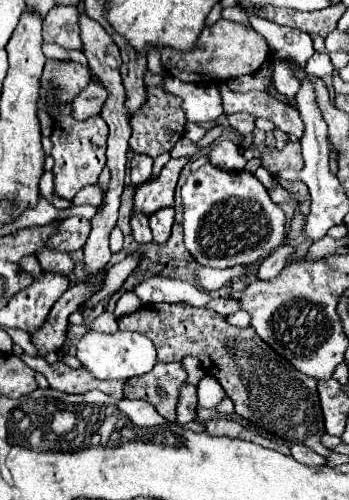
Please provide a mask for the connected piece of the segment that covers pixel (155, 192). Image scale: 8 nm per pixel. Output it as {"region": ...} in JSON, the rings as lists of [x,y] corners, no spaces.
{"region":[[[188,157],[184,159],[170,159],[160,177],[154,181],[146,181],[138,187],[138,193],[134,195],[134,207],[132,213],[144,213],[150,217],[158,209],[172,207],[174,205],[174,187],[180,175],[180,169],[188,163]]]}

